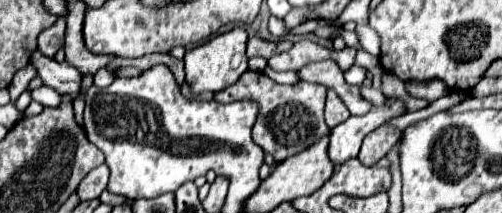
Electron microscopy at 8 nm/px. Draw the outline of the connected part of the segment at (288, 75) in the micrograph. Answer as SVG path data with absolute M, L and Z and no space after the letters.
M267 70L267 76L271 76L275 82L281 82L281 84L293 84L293 82L299 80L297 72L273 72L273 70Z

